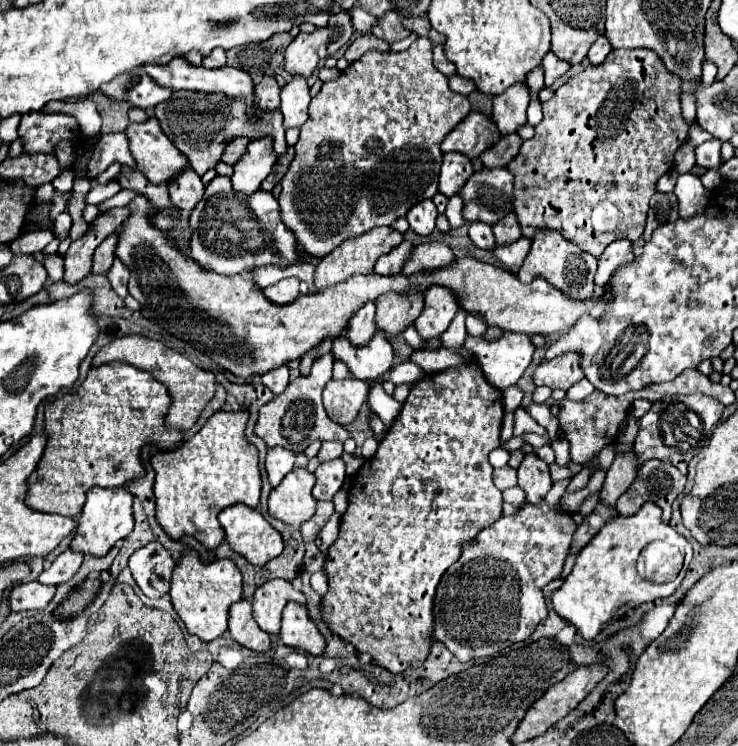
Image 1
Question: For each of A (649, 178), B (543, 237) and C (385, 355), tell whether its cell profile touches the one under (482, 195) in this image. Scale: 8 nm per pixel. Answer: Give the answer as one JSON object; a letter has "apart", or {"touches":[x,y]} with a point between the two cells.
{"A":{"touches":[513,187]},"B":"apart","C":"apart"}

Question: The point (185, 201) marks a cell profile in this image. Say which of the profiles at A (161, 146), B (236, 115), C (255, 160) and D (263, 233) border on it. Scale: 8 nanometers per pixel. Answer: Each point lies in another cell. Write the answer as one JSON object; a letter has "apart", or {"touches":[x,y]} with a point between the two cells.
{"A":{"touches":[175,173]},"B":{"touches":[194,170]},"C":"apart","D":{"touches":[198,201]}}

